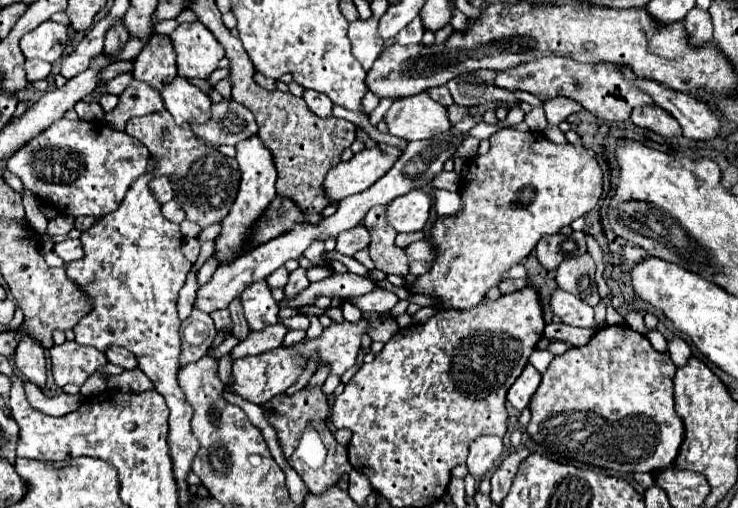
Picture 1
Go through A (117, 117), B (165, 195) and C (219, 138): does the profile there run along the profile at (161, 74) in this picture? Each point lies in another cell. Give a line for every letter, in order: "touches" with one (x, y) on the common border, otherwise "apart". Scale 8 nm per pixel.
A: touches (146, 83)
B: apart
C: apart

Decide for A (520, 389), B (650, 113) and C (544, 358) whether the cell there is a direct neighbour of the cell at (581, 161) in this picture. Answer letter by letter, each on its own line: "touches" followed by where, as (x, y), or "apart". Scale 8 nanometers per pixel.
A: apart
B: apart
C: apart

